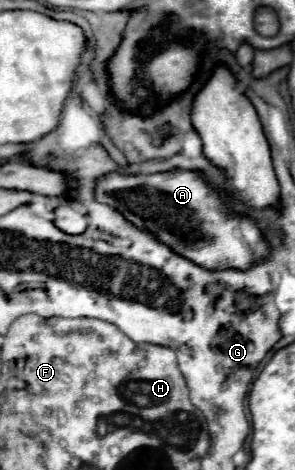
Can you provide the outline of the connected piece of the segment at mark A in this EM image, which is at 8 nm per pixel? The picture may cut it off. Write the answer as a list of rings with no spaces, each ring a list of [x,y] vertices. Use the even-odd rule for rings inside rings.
[[[176,169],[156,175],[110,173],[98,179],[96,199],[118,209],[128,221],[152,231],[162,243],[170,245],[170,249],[210,271],[248,269],[268,253],[268,243],[260,229],[250,219],[230,219],[220,193],[214,191],[198,171]]]

